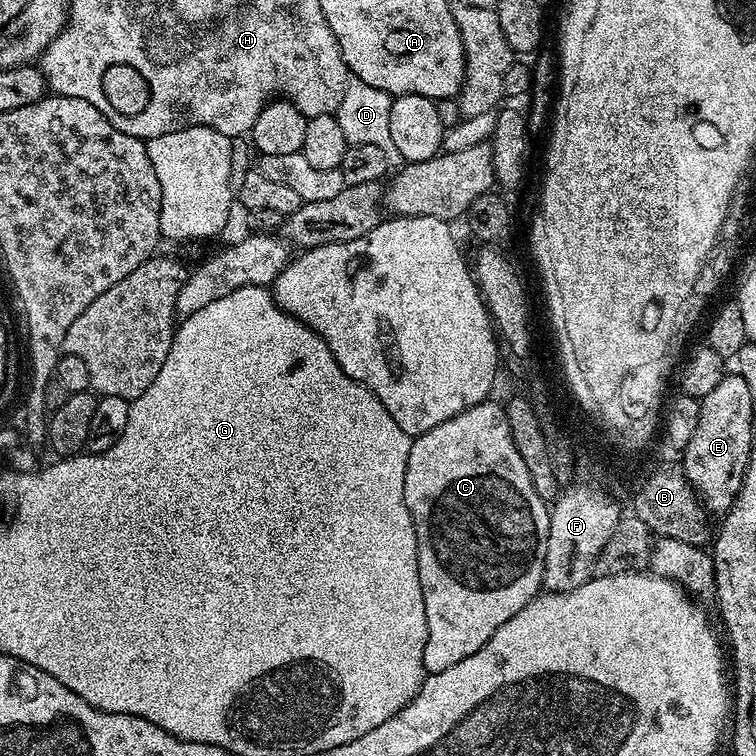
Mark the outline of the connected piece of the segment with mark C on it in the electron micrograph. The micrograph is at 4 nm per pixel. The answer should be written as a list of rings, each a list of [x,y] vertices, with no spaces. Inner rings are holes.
[[[489,398],[489,399],[486,399],[486,400],[483,400],[483,401],[482,401],[482,402],[481,402],[481,404],[475,404],[475,405],[474,405],[474,406],[470,406],[470,407],[469,407],[469,408],[463,408],[463,409],[462,409],[462,411],[461,411],[461,412],[459,412],[459,413],[458,413],[458,414],[454,414],[454,418],[450,418],[450,419],[449,419],[449,420],[447,420],[447,421],[446,421],[446,422],[442,422],[442,426],[434,426],[434,430],[426,430],[426,431],[425,431],[425,432],[424,432],[424,433],[422,433],[422,434],[421,434],[421,435],[420,435],[420,436],[418,436],[418,437],[415,437],[415,439],[413,439],[413,441],[412,441],[412,445],[411,445],[411,446],[410,446],[410,458],[409,458],[409,459],[408,459],[408,461],[407,461],[407,462],[406,462],[406,474],[405,474],[405,475],[404,475],[404,497],[405,497],[405,498],[406,498],[406,506],[407,506],[407,507],[408,507],[408,509],[409,509],[409,510],[410,510],[410,514],[411,514],[411,515],[412,515],[412,521],[413,521],[413,522],[414,522],[414,530],[415,530],[415,531],[416,531],[416,549],[417,549],[417,550],[418,550],[418,582],[419,582],[419,583],[420,583],[420,585],[421,585],[421,586],[422,586],[422,602],[423,602],[423,603],[424,603],[424,605],[425,605],[425,606],[426,606],[426,630],[427,630],[427,631],[428,631],[428,641],[427,641],[427,642],[426,642],[426,650],[425,650],[425,651],[424,651],[424,671],[425,671],[425,673],[428,673],[428,674],[431,674],[431,673],[433,673],[433,672],[441,672],[441,671],[442,671],[442,670],[447,670],[447,668],[449,668],[449,667],[450,667],[450,666],[455,666],[455,665],[456,665],[456,663],[458,663],[458,662],[462,662],[462,658],[470,658],[470,654],[474,654],[474,650],[482,650],[482,646],[486,646],[486,642],[490,642],[490,638],[491,638],[491,637],[492,637],[492,635],[493,635],[493,634],[494,634],[494,630],[498,630],[498,626],[502,626],[502,622],[510,622],[510,618],[514,618],[514,614],[518,614],[518,610],[522,610],[522,606],[526,606],[526,605],[527,605],[527,604],[529,604],[529,602],[531,602],[531,600],[533,600],[533,598],[535,598],[535,596],[536,596],[536,595],[538,595],[538,593],[539,593],[539,592],[540,592],[540,591],[541,591],[541,588],[542,588],[542,585],[543,585],[543,572],[544,572],[544,563],[545,563],[545,562],[546,562],[546,548],[547,548],[547,534],[549,534],[549,533],[550,533],[550,518],[549,518],[549,517],[548,517],[548,513],[549,513],[549,511],[550,511],[550,508],[549,508],[549,505],[548,505],[548,504],[547,504],[547,503],[546,503],[546,501],[544,501],[544,499],[543,499],[543,498],[542,498],[542,497],[541,497],[541,496],[540,496],[540,495],[539,495],[539,494],[538,494],[538,490],[534,490],[534,482],[533,482],[533,481],[532,481],[532,479],[531,479],[531,478],[530,478],[530,470],[526,470],[526,462],[522,462],[522,454],[518,454],[518,446],[514,446],[514,438],[513,438],[513,437],[512,437],[512,434],[511,434],[511,432],[510,432],[510,422],[506,422],[506,414],[505,414],[505,413],[504,413],[504,404],[503,404],[503,403],[500,403],[500,402],[498,402],[498,404],[495,404],[495,402],[494,402],[494,401],[495,401],[495,399],[492,399],[492,398]]]

